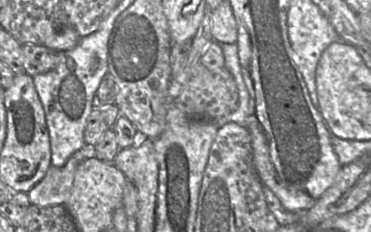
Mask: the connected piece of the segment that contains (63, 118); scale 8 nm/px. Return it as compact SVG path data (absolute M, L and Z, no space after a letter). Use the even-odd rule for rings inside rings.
M106 19L98 30L88 36L81 37L78 44L71 50L59 52L57 65L44 74L33 76L33 83L42 104L50 139L51 165L61 167L78 150L86 145L84 129L86 121L93 110L92 100L100 85L102 78L108 73L107 40L109 29L103 29Z

